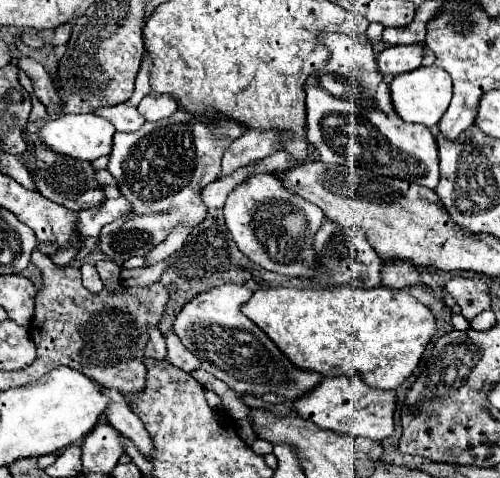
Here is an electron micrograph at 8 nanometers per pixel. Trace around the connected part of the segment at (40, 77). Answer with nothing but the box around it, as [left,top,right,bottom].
[16,57,60,119]

